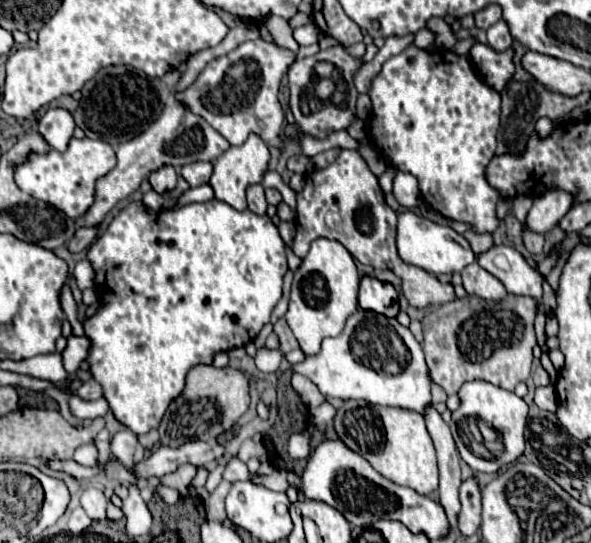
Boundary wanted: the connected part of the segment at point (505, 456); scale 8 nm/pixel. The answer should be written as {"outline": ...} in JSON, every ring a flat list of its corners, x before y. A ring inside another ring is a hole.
{"outline":[[475,380,475,382,467,382,461,386,459,390,459,398,461,398,461,408,457,412,453,412,453,426,455,426,455,440,457,440,457,446,461,450,461,458,471,466,471,470,475,472,499,472,503,464,511,464,515,460,519,460,525,452,525,426,527,426,527,404,515,396,513,392,507,392,503,388,497,388,489,382,481,382,481,380],[463,418,481,418,485,420,497,434,501,434,501,442,503,442,503,448,501,448,501,454,491,454,489,458,483,458,483,456,477,456,473,454,463,442,461,438,457,436,457,422,463,420]]}

